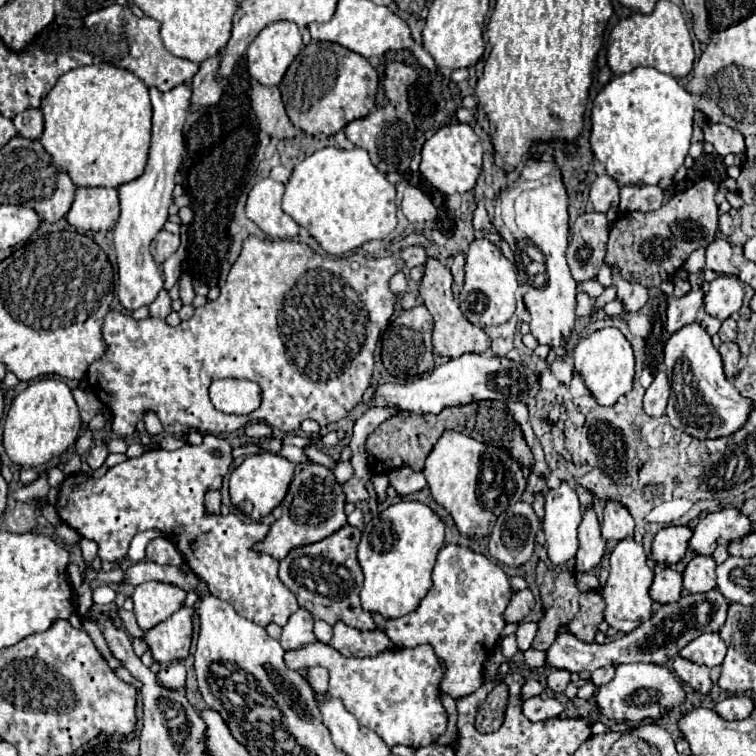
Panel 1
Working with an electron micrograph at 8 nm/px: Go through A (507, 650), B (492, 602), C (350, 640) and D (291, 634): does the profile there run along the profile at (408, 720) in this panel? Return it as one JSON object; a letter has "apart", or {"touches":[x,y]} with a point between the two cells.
{"A":"apart","B":{"touches":[422,644]},"C":{"touches":[356,656]},"D":{"touches":[303,647]}}

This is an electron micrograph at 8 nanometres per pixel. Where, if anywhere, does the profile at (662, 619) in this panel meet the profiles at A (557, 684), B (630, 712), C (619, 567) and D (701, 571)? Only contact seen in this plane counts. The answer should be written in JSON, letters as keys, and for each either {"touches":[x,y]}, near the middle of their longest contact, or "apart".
{"A":{"touches":[562,669]},"B":{"touches":[641,662]},"C":{"touches":[638,626]},"D":{"touches":[700,592]}}

